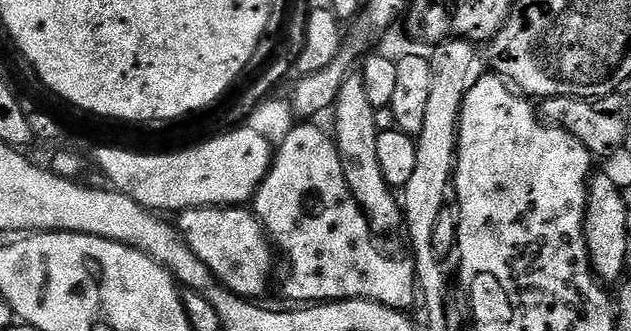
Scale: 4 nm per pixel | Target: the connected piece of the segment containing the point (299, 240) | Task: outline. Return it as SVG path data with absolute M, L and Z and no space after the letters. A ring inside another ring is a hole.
M311 122L296 123L288 137L274 149L271 169L255 191L253 211L278 255L287 259L283 292L289 299L303 300L299 302L372 300L386 308L411 310L414 304L416 307L415 265L410 259L394 260L379 249L380 241L372 232L367 215L357 198L353 198L349 182L345 182L345 170L341 170L341 158L332 133L319 130Z

